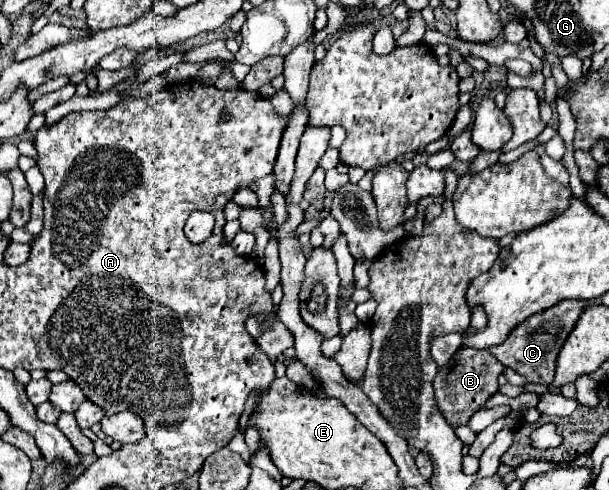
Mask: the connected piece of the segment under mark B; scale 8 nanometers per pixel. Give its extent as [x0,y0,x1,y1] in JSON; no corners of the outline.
[433,349,503,429]

